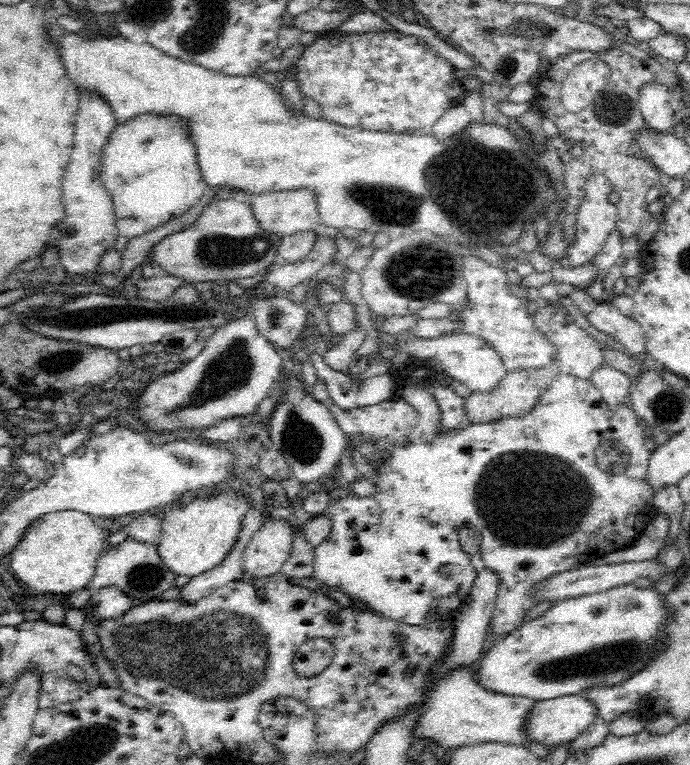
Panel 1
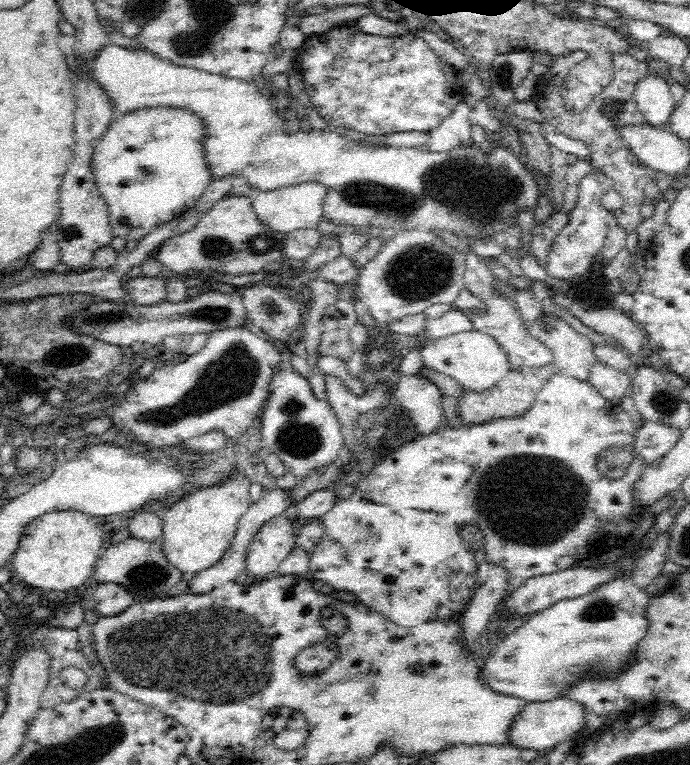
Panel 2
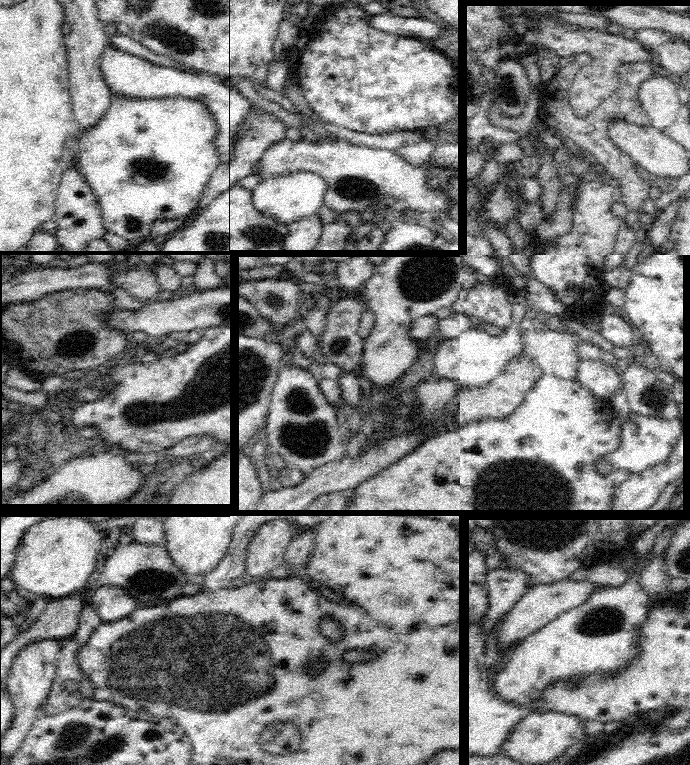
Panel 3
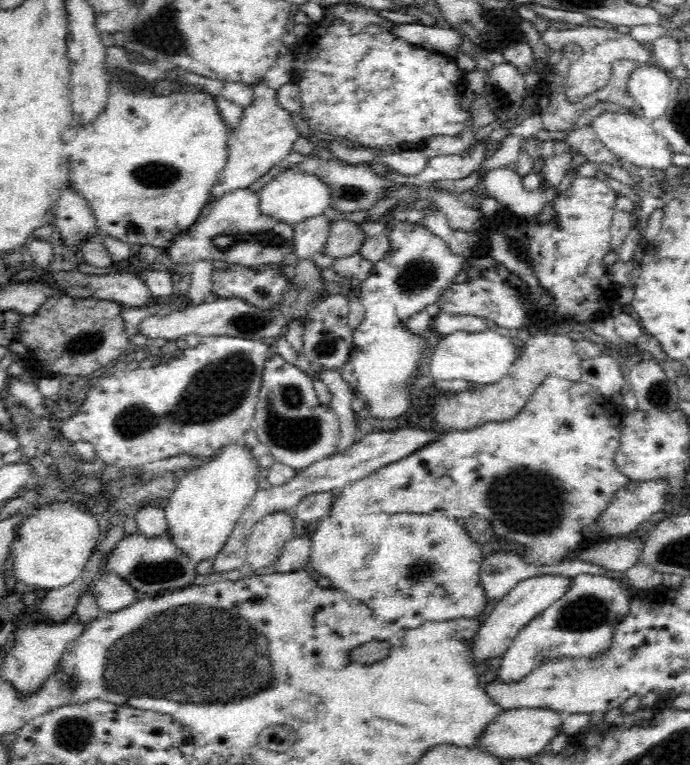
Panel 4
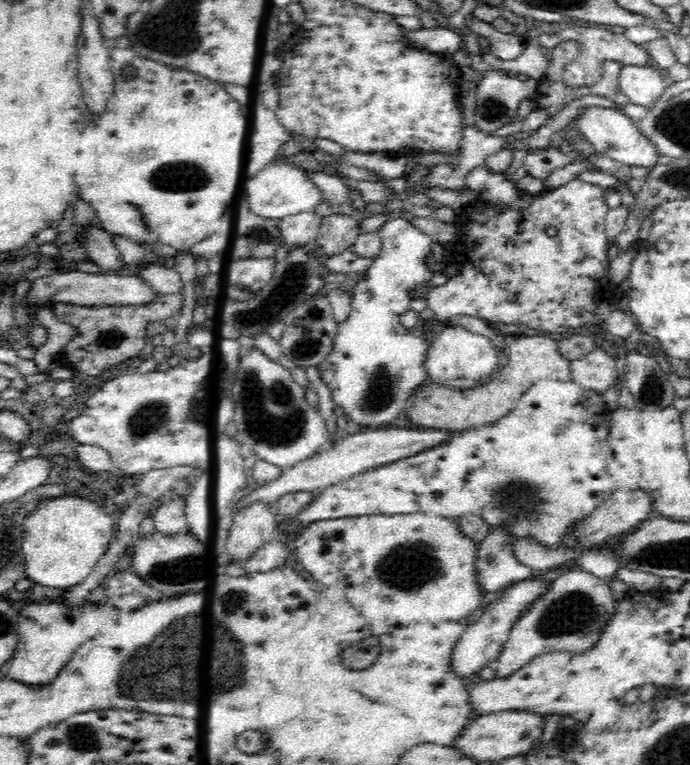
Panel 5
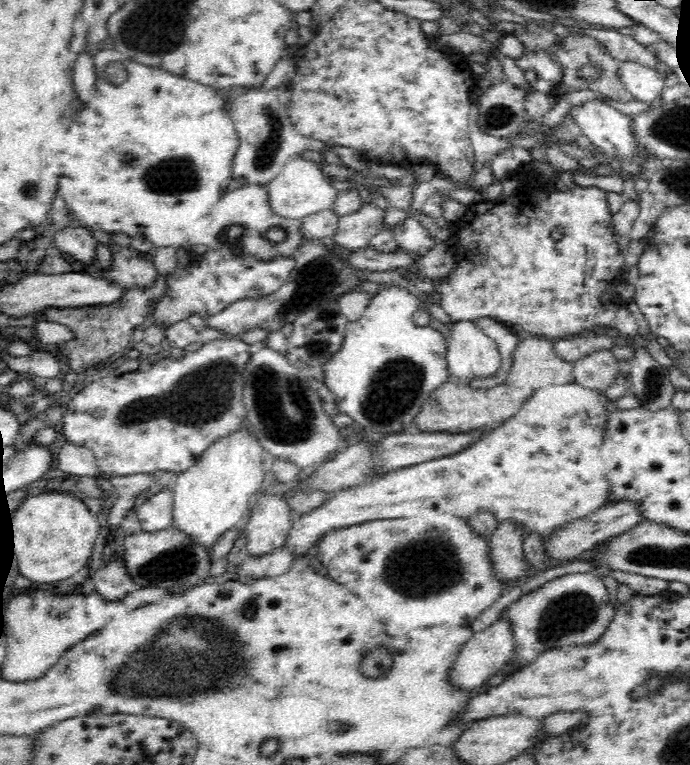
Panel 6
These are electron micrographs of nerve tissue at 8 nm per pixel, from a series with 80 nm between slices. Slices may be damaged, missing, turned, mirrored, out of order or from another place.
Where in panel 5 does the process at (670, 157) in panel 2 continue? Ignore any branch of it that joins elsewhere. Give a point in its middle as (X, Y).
(614, 135)

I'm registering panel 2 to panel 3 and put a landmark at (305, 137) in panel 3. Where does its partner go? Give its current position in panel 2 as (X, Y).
(308, 142)

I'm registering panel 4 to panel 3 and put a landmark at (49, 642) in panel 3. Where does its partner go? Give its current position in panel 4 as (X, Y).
(49, 635)

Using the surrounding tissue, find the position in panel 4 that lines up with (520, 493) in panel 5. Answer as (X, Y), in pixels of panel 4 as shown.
(526, 494)

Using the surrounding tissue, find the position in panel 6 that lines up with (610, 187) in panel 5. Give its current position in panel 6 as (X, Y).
(616, 188)

